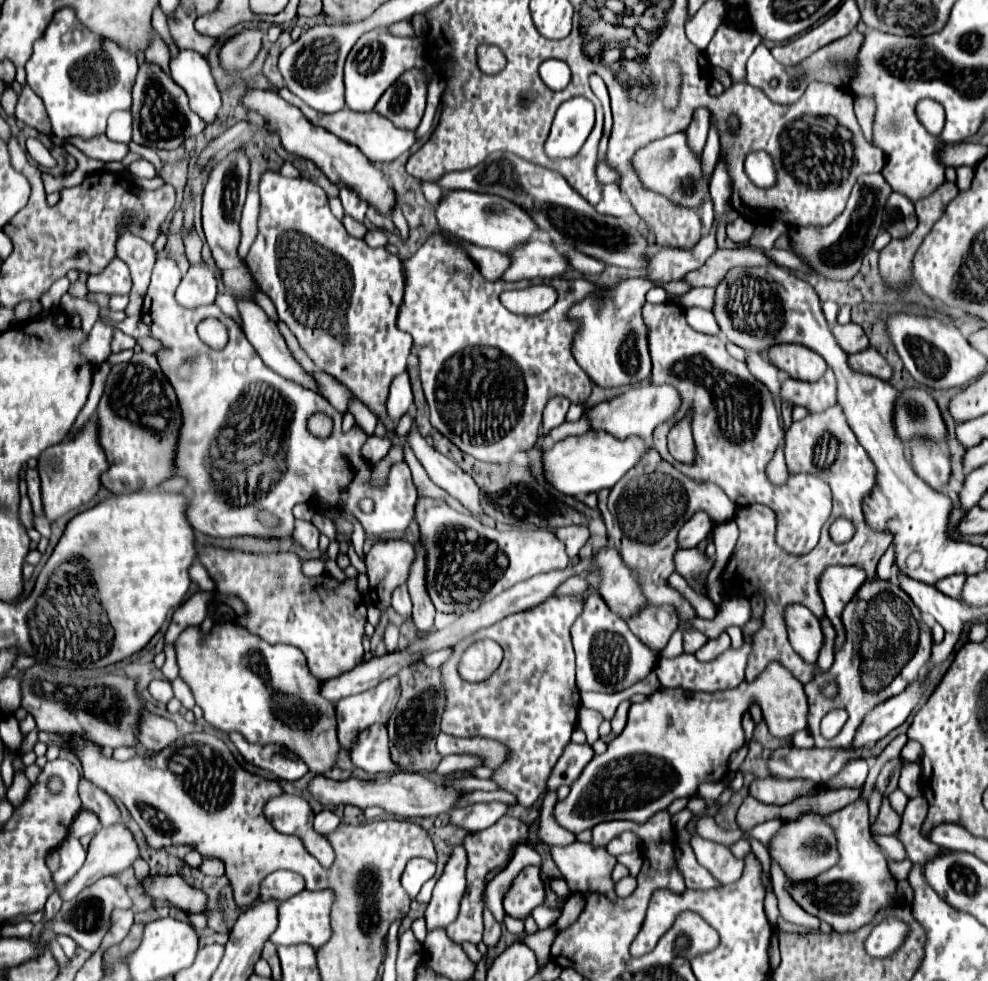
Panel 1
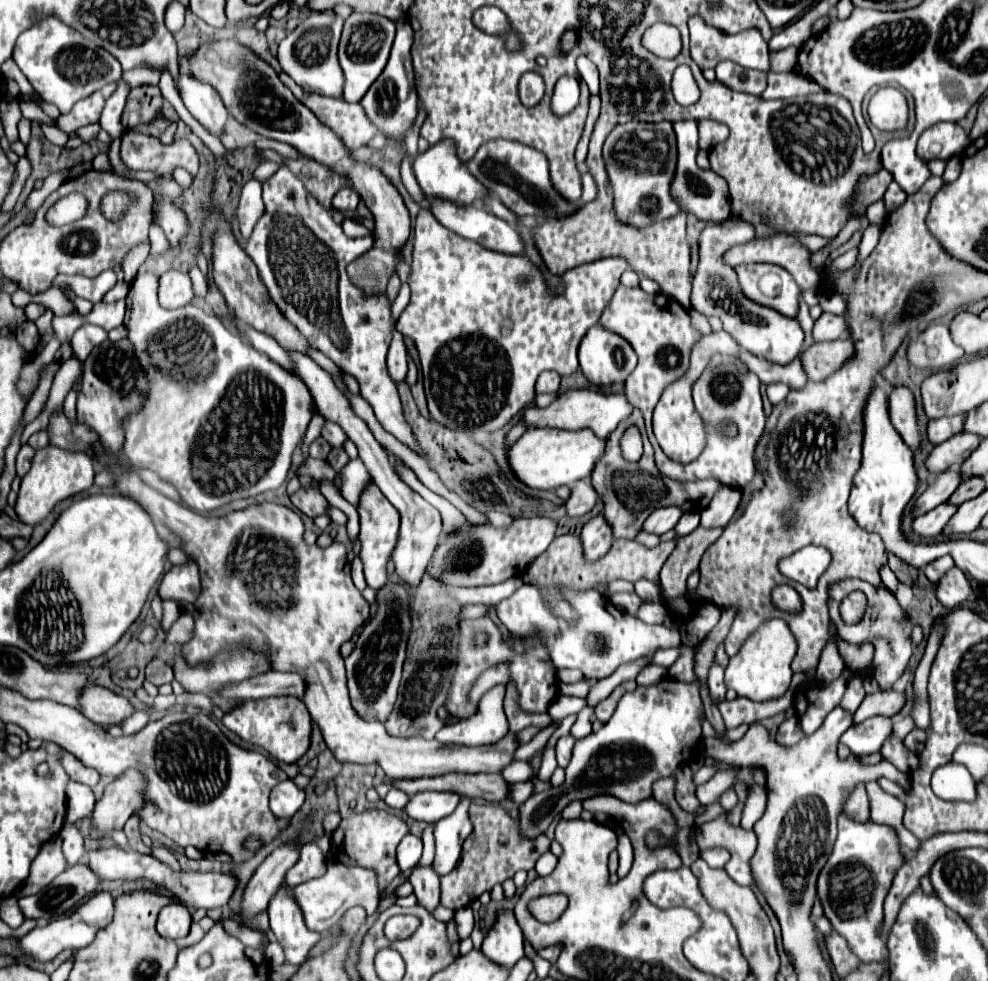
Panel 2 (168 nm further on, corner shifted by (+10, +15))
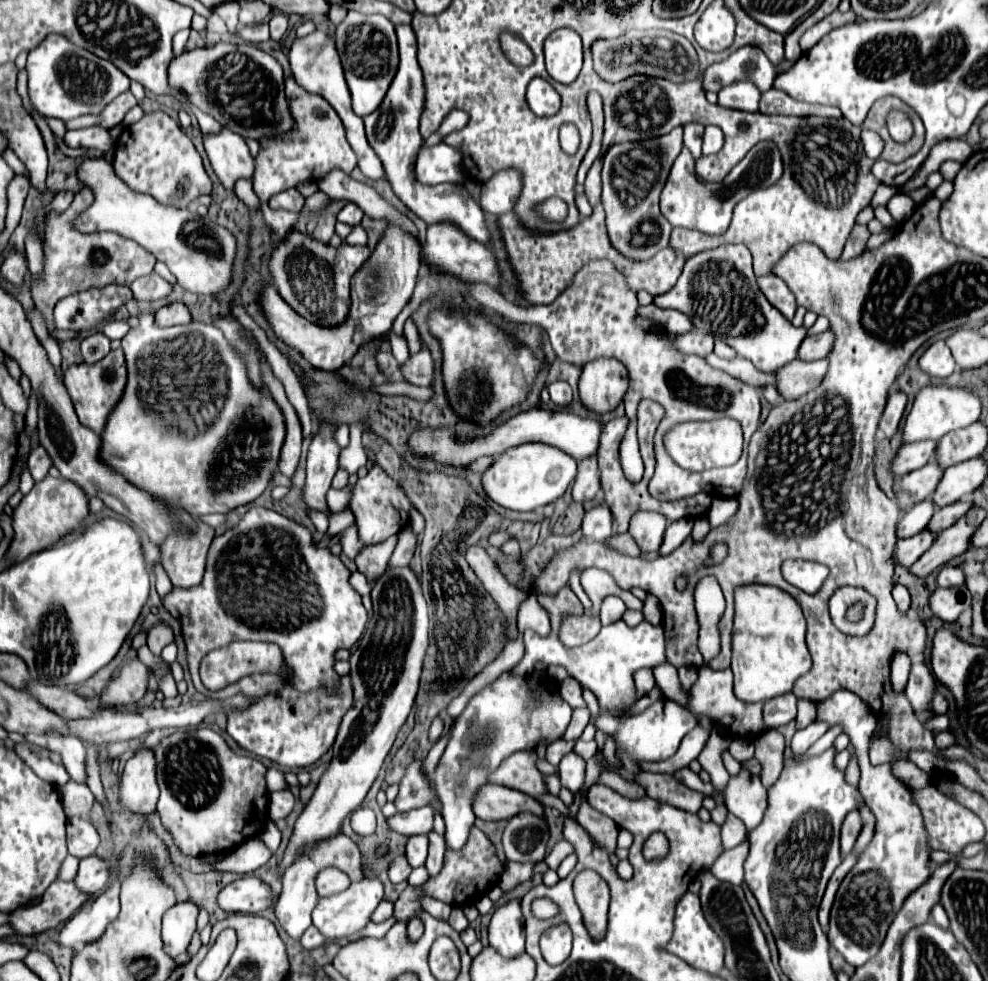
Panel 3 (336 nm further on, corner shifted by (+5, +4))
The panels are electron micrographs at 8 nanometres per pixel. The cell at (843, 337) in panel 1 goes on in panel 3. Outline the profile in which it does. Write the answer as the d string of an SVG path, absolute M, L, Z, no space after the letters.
M827 330L827 332L821 332L821 334L815 334L815 336L807 336L799 348L799 358L801 360L821 360L821 358L827 358L831 348L833 348L833 342L835 342L835 334L833 330Z

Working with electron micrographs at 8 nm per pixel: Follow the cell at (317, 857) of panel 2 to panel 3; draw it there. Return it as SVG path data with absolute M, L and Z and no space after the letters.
M333 866L323 868L317 876L315 876L315 888L319 896L331 896L337 892L343 892L349 886L349 876Z

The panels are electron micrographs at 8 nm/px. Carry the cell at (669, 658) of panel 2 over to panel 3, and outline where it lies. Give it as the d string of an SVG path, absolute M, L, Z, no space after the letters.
M643 668L639 672L635 672L635 690L637 690L637 696L645 696L651 688L655 686L655 676L653 676L653 670L649 668Z

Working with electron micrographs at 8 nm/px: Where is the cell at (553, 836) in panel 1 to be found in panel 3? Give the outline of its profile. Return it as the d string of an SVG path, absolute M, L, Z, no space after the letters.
M555 740L555 742L551 742L551 744L547 746L547 760L557 768L559 762L561 762L561 758L563 758L567 752L573 750L573 744L575 744L575 740L573 740L573 742L567 742L567 740Z

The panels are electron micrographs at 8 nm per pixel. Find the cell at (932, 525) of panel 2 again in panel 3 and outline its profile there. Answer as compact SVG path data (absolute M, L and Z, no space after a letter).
M925 528L923 532L911 536L911 538L901 538L897 542L897 552L895 552L895 562L903 564L903 566L911 566L923 552L927 552L927 548L935 542L937 534L931 532L929 528Z

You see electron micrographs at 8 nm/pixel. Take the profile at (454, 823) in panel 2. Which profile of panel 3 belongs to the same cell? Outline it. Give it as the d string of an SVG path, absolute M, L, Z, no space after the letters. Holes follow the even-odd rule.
M505 672L487 688L483 688L465 712L455 720L453 736L439 760L441 772L437 772L437 790L441 800L441 816L445 820L447 832L445 842L451 850L461 850L469 838L471 826L475 822L471 802L473 794L481 784L485 784L485 772L491 772L507 756L521 750L533 750L540 743L549 745L557 740L567 728L572 717L572 708L563 701L555 684L547 678L533 692L528 690L527 680L521 676L505 676ZM536 698L539 705L536 708ZM487 768L487 770L485 770Z

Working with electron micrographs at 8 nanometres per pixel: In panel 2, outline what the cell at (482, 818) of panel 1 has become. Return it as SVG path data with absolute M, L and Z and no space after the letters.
M424 791L416 793L410 797L406 803L404 811L408 817L416 821L426 821L426 823L436 823L438 819L450 815L454 807L458 805L460 795L456 793L434 793L434 791Z

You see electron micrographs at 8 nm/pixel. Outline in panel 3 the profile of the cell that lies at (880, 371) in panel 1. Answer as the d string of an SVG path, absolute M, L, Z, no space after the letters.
M793 360L793 364L787 364L777 372L777 390L785 400L795 400L797 396L805 396L813 388L821 384L829 368L829 360L815 360L815 362L803 362Z

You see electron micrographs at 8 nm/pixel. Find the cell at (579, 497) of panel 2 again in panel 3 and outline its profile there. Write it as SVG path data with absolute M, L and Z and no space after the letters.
M597 458L593 460L581 460L581 472L577 474L577 480L573 484L573 500L579 504L595 500L597 492L601 490L599 486L599 476L597 476Z

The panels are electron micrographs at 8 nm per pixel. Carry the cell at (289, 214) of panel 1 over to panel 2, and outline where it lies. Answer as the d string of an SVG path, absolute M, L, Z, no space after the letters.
M280 167L266 183L264 183L264 205L266 213L258 221L252 237L246 243L246 253L256 263L260 277L264 285L270 291L270 297L276 301L280 311L286 315L286 319L296 325L302 335L310 341L310 345L324 355L328 355L344 373L350 373L360 383L360 395L372 405L378 421L384 425L386 431L396 435L402 443L406 443L410 449L414 449L418 455L422 449L418 447L406 419L402 413L400 397L396 391L394 381L388 377L386 371L386 351L392 341L392 315L390 315L390 301L386 295L368 297L360 289L356 289L348 275L346 265L360 255L364 255L372 247L372 237L358 237L350 239L344 235L342 227L336 225L330 217L330 211L326 211L310 193L304 189L302 181L288 169Z

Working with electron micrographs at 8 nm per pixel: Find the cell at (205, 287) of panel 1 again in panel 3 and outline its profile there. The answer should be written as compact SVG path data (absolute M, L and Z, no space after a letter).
M171 302L165 304L155 312L157 324L161 326L177 326L177 324L189 324L191 322L191 312L183 302Z

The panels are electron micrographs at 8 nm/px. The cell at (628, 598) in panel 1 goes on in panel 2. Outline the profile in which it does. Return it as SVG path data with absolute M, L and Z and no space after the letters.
M602 513L594 515L580 533L582 545L584 545L584 555L590 561L600 559L604 553L608 553L610 545L612 545L612 527L608 525L608 521L604 519Z

